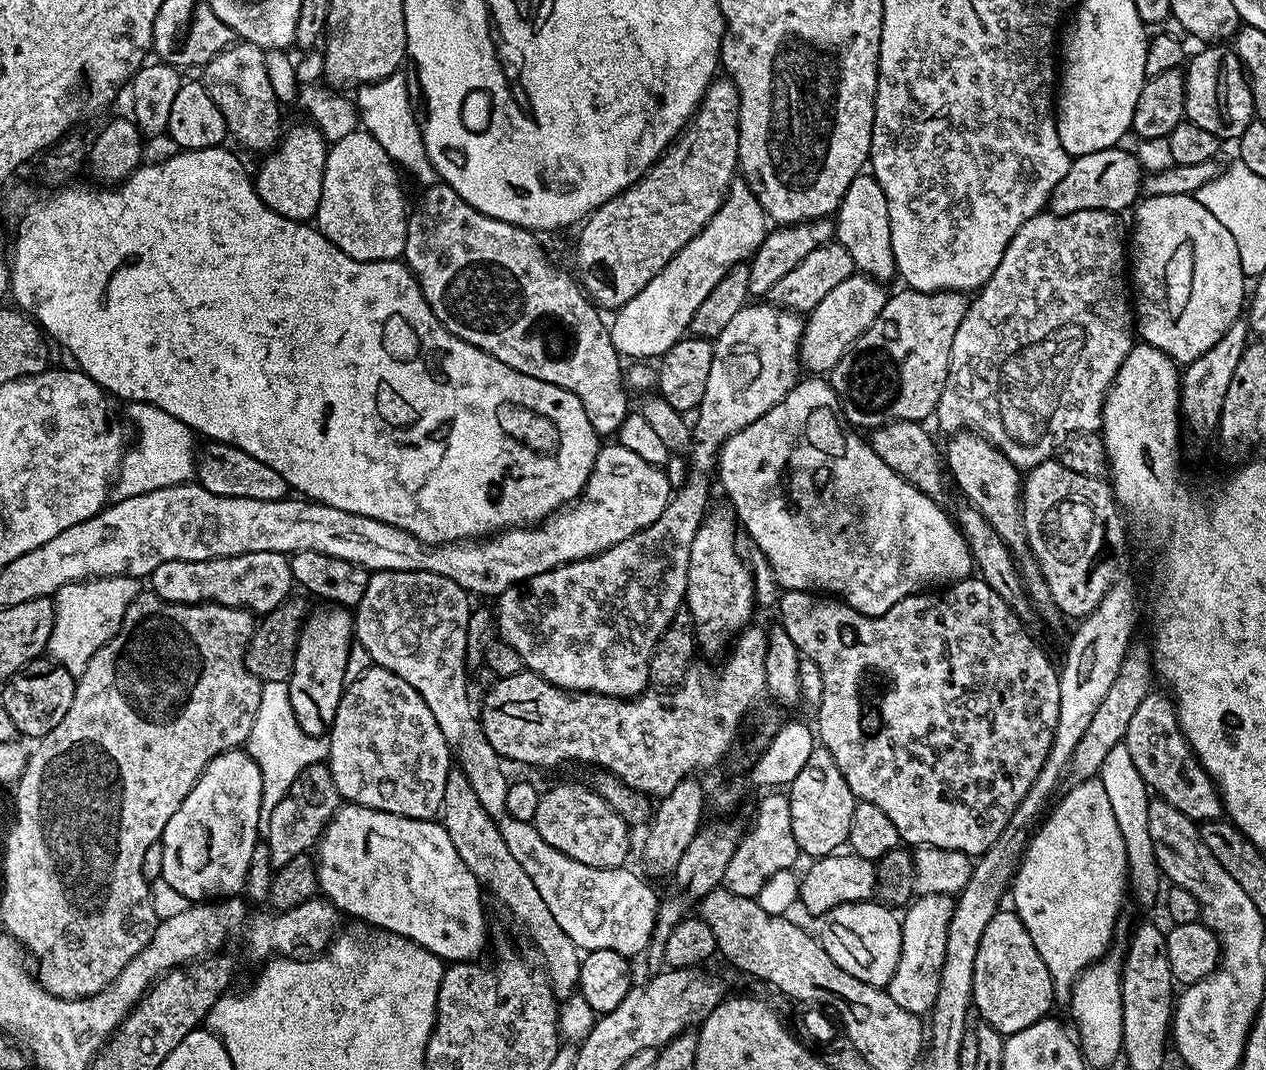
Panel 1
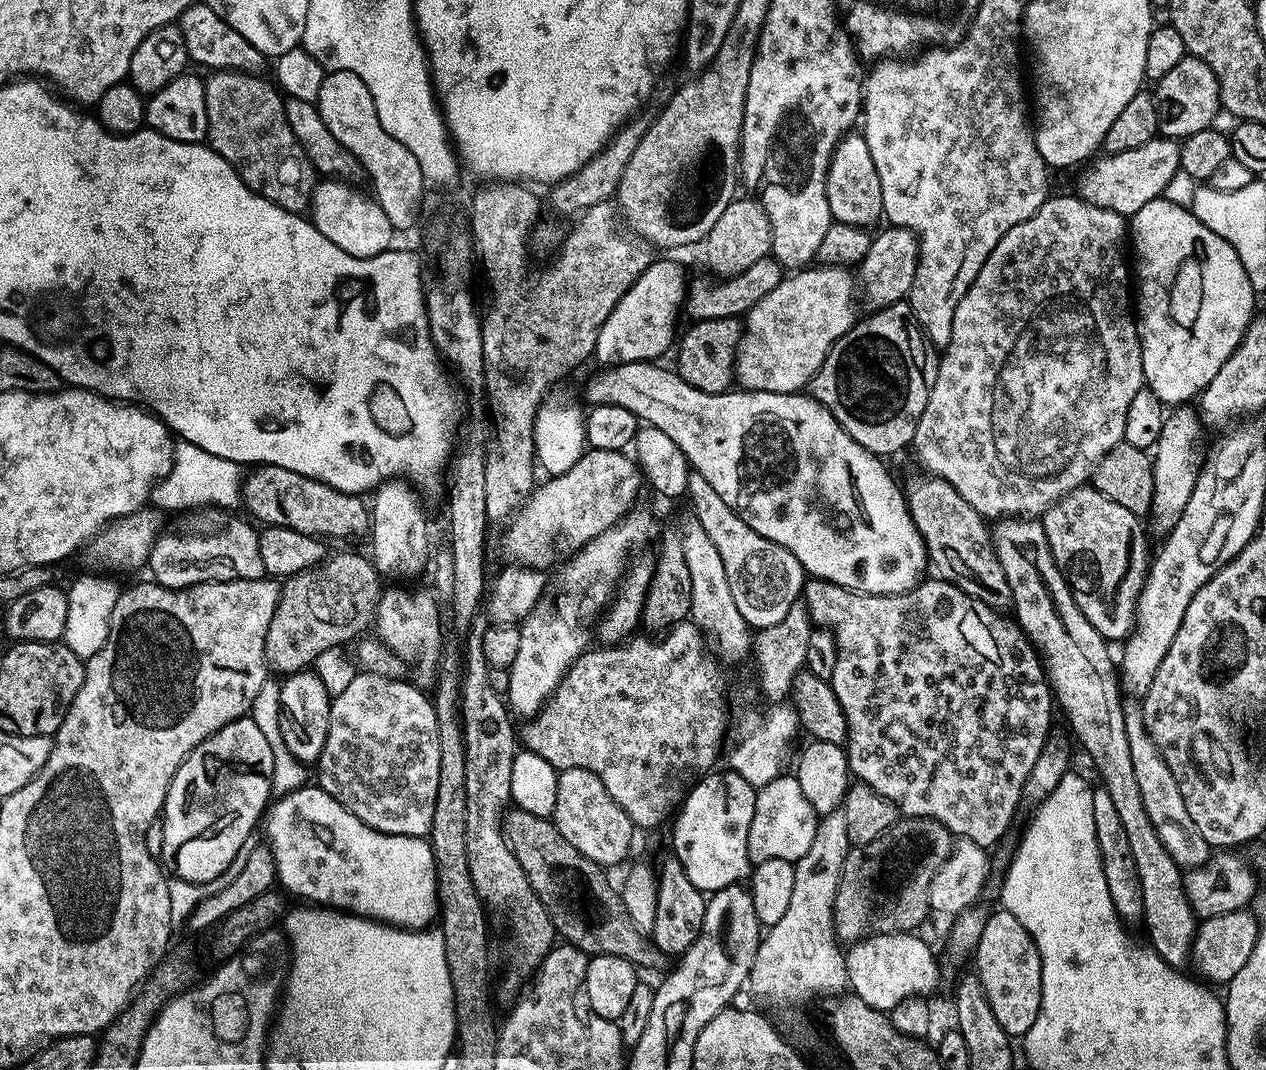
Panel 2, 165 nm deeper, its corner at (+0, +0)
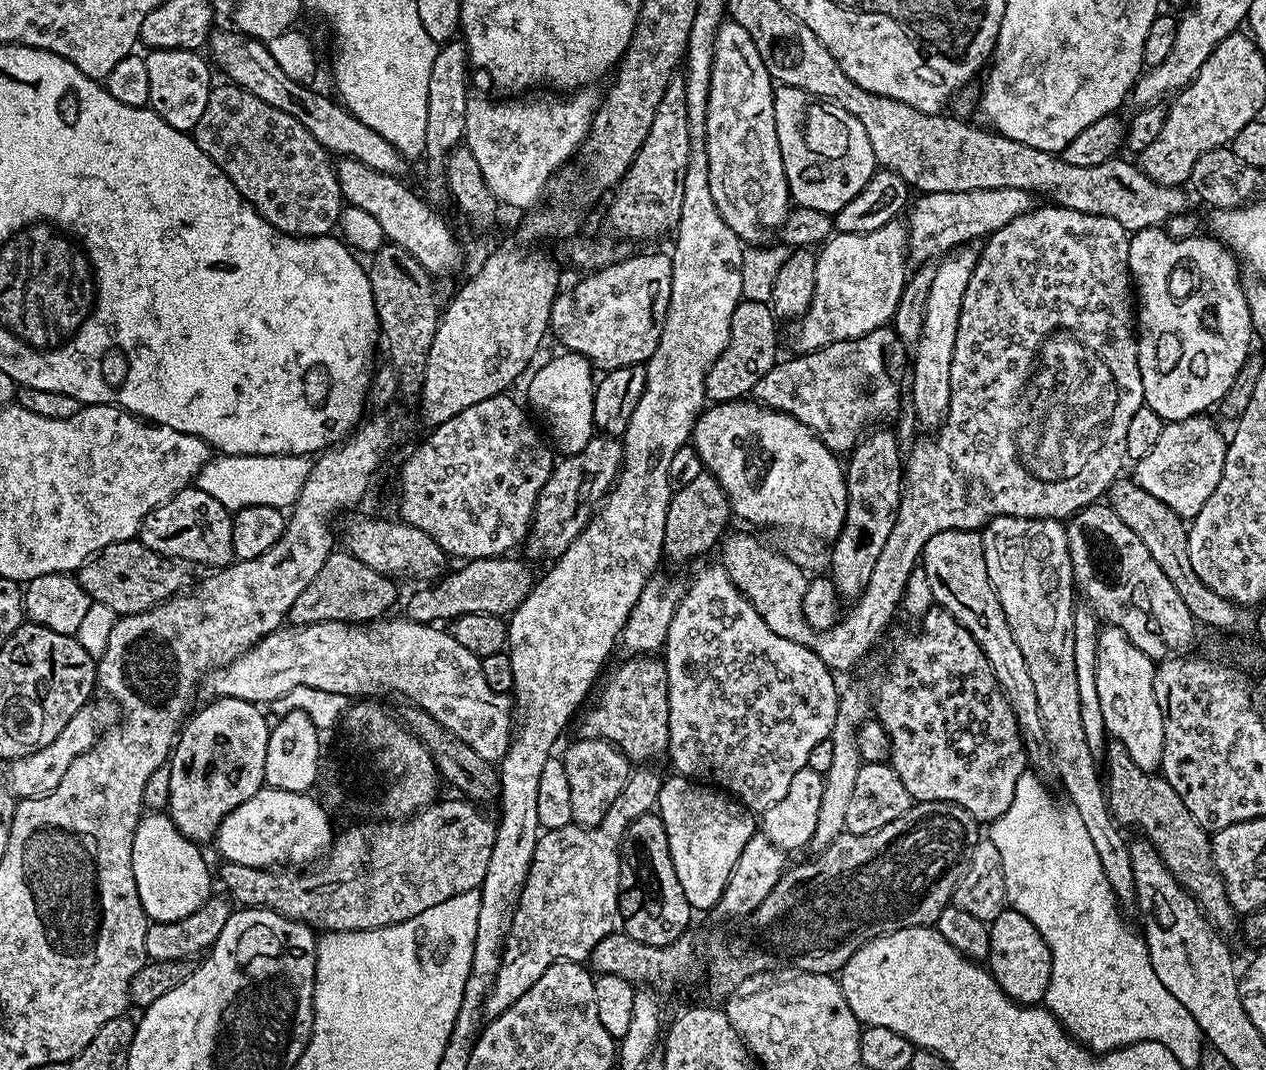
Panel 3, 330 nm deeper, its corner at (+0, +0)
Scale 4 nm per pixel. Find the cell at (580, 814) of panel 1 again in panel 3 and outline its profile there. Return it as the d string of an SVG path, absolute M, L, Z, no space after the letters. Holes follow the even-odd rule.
M576 738L576 741L562 753L562 759L566 778L570 778L570 806L573 821L586 827L594 827L602 822L603 815L610 809L610 804L626 786L630 761L608 740L583 738Z

